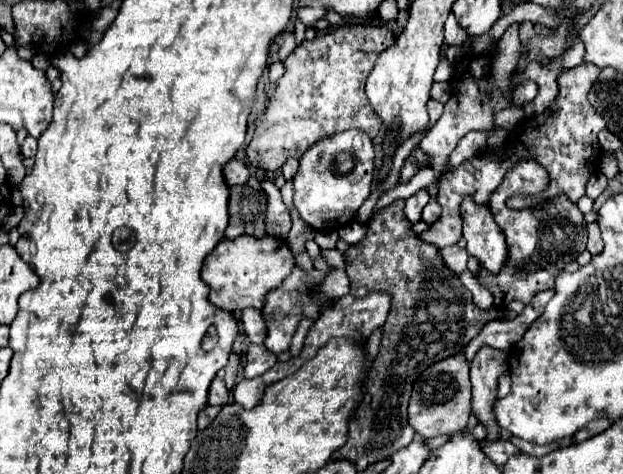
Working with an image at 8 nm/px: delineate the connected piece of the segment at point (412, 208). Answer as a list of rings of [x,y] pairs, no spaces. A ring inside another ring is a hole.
[[[419,190],[411,198],[405,200],[405,216],[409,218],[409,222],[419,222],[421,220],[421,210],[427,202],[429,202],[429,194],[425,190]]]

